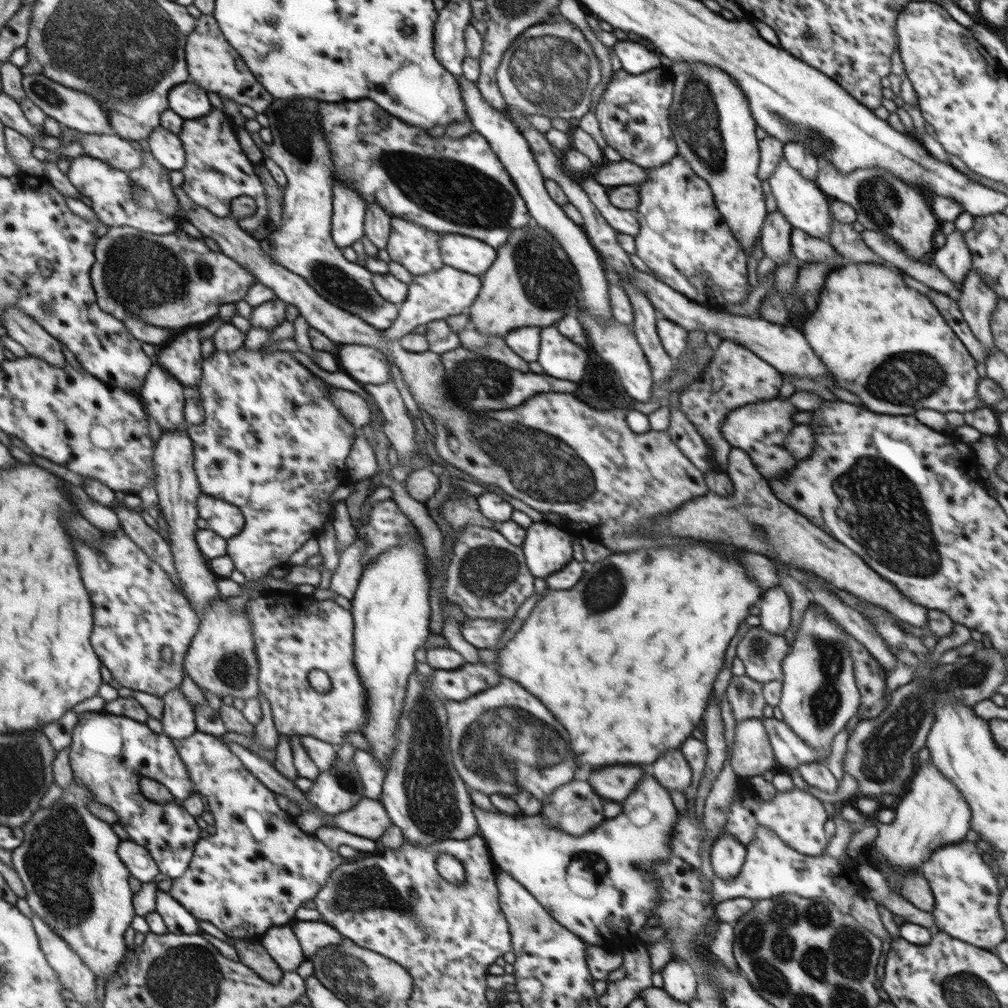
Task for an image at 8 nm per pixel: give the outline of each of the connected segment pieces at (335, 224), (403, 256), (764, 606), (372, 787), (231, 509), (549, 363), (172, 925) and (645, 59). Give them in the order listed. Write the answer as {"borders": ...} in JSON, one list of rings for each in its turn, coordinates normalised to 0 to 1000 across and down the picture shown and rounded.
{"borders":[[[[340,179],[331,180],[328,231],[331,242],[339,247],[349,244],[362,233],[364,203],[352,187],[345,187]]],[[[389,213],[388,231],[383,248],[389,259],[398,262],[410,273],[425,272],[441,263],[437,252],[436,234],[437,231],[425,228],[416,222],[411,222],[407,218],[401,218]]],[[[774,581],[760,584],[753,595],[754,622],[764,629],[778,629],[784,624],[786,601],[782,589]]],[[[353,743],[350,756],[354,760],[357,772],[360,776],[361,791],[375,793],[379,786],[382,763],[370,751],[368,747],[359,743]]],[[[205,490],[197,492],[196,507],[200,522],[211,526],[216,532],[230,535],[244,522],[244,513],[239,505]]],[[[550,322],[537,327],[538,339],[534,359],[538,361],[538,365],[550,375],[573,379],[581,367],[583,347],[573,345],[571,340],[560,335]]],[[[156,883],[154,903],[165,915],[167,926],[189,928],[196,925],[196,912],[190,909],[169,886]]],[[[613,40],[608,47],[617,63],[617,68],[627,74],[647,70],[656,64],[655,58],[650,51],[645,51],[637,45],[625,40]]]]}

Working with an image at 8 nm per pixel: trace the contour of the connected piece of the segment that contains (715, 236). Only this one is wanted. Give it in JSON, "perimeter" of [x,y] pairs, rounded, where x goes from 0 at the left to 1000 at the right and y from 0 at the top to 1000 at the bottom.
{"perimeter":[[[672,153],[665,161],[651,167],[640,167],[640,170],[642,178],[632,184],[635,201],[630,210],[635,226],[630,234],[630,252],[641,261],[653,277],[685,298],[694,302],[702,300],[710,304],[738,300],[746,288],[742,281],[742,267],[740,267],[741,252],[709,204],[700,179],[694,179],[694,176],[690,175],[683,165],[683,160]]]}

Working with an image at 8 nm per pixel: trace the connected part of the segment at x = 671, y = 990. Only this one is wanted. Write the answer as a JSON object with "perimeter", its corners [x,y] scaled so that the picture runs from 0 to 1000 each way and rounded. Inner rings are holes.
{"perimeter":[[[665,951],[656,962],[659,981],[665,989],[675,994],[684,994],[690,988],[692,968],[679,952]]]}

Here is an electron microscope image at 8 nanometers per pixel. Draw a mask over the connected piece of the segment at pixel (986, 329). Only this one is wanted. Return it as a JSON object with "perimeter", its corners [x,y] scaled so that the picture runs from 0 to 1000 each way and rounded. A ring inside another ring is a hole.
{"perimeter":[[[964,266],[953,284],[951,307],[980,352],[987,343],[982,318],[991,296],[988,290]]]}

